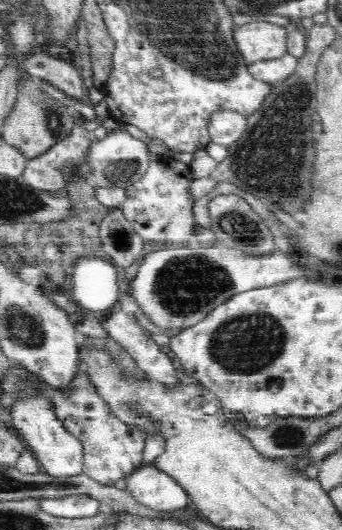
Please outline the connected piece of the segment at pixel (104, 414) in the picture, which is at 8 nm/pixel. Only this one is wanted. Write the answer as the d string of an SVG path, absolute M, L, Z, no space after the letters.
M81 364L76 371L74 381L64 391L54 389L41 380L38 384L42 396L52 402L58 419L62 421L68 432L83 444L84 475L104 485L112 486L115 481L127 478L144 465L142 461L146 434L137 427L124 423L109 410L109 405L98 395Z

